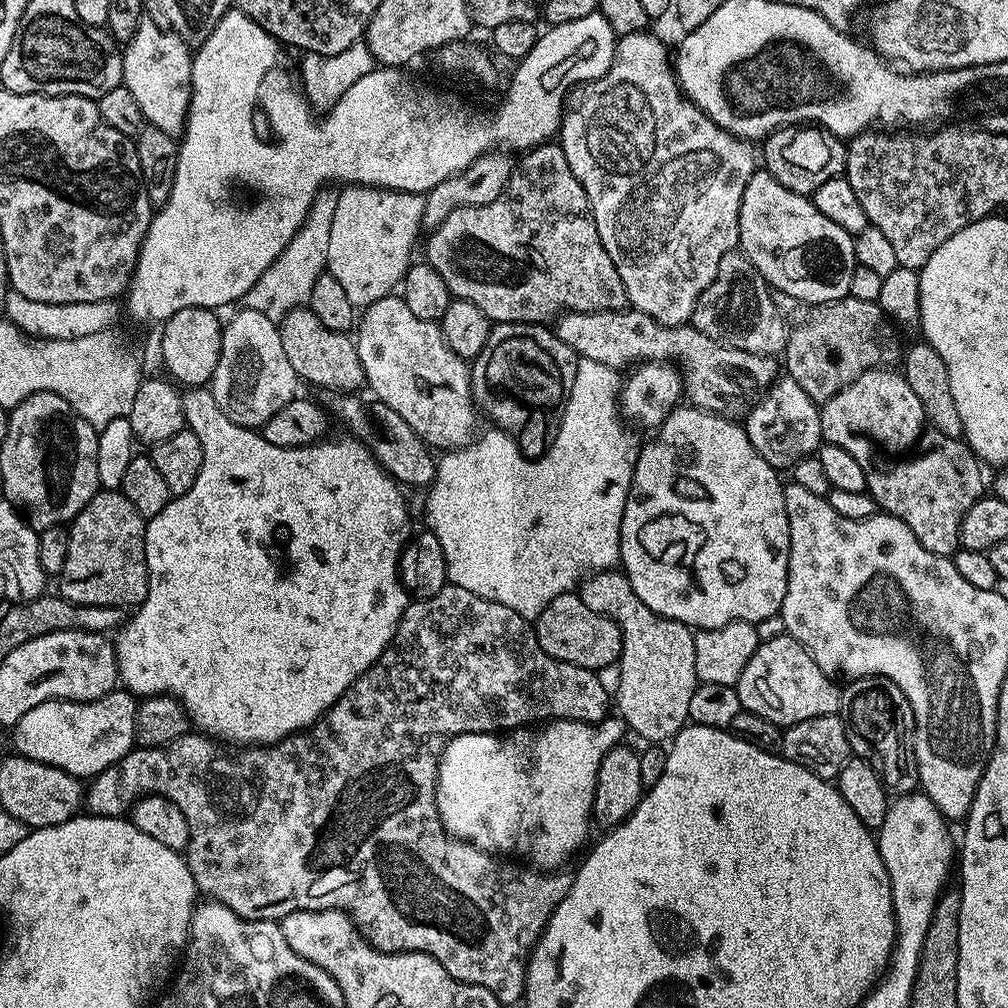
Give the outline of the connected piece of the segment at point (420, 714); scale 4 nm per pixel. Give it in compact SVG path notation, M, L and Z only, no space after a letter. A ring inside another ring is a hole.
M449 582L445 584L442 590L438 590L438 594L434 594L434 598L426 598L425 600L413 599L405 606L402 618L396 627L396 633L392 635L392 643L388 645L386 650L382 650L379 658L342 693L338 698L338 702L334 702L334 706L329 708L311 728L306 728L302 732L295 732L293 736L279 740L276 744L265 744L263 746L225 746L223 743L217 742L212 737L205 736L199 731L189 730L183 736L174 738L174 742L166 742L162 746L154 746L153 748L133 747L132 751L124 755L117 764L110 766L106 770L102 770L99 774L91 777L87 781L83 807L93 816L120 816L121 814L127 813L132 805L144 796L161 796L162 798L166 798L170 802L174 802L174 806L178 806L178 810L182 810L182 814L186 818L186 826L190 830L186 859L190 874L196 883L196 891L201 897L218 901L222 906L234 910L234 914L238 914L243 920L274 920L279 922L283 920L286 914L294 914L298 910L326 910L327 908L336 908L339 912L347 912L351 916L360 935L363 936L364 941L370 946L374 946L383 952L421 952L430 958L434 958L434 962L442 965L446 970L446 974L450 974L456 980L461 980L467 984L477 984L486 990L490 990L490 994L494 994L494 998L498 998L498 1002L502 1006L508 1006L508 1004L519 1005L524 994L524 978L528 973L528 957L532 955L533 948L536 947L536 943L539 942L545 926L548 925L548 919L552 917L554 910L562 902L562 898L566 898L566 894L570 894L573 873L571 871L568 872L568 870L560 870L555 874L549 874L547 871L537 870L532 866L519 868L516 864L507 864L504 861L507 859L497 858L493 853L484 851L483 848L475 848L473 844L467 844L464 840L457 840L455 836L449 836L448 831L442 826L440 815L436 809L436 775L440 769L440 756L444 753L444 747L448 745L448 741L452 740L455 736L461 736L464 732L495 733L497 730L519 730L531 725L533 723L531 720L536 720L535 722L581 720L587 724L598 724L609 715L608 704L610 708L610 693L602 690L602 682L598 682L596 672L593 669L574 666L570 662L562 662L561 660L556 660L550 654L546 654L546 650L542 650L542 646L538 646L535 627L518 614L514 614L514 610L510 610L510 606L502 606L498 602L490 602L486 598L478 598L478 594L474 594L470 590L462 590L462 586Z

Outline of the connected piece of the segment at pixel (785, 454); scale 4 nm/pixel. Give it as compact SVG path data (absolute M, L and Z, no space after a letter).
M790 375L777 379L752 405L748 415L743 417L742 427L754 450L758 450L758 454L777 470L791 470L802 458L819 453L824 440L820 408Z

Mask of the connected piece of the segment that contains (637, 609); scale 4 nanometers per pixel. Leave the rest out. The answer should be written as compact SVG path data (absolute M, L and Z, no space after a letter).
M609 570L588 574L578 585L578 595L590 610L610 618L620 628L622 634L622 650L620 651L620 677L618 690L614 693L614 704L620 707L619 719L623 720L629 729L632 728L644 740L671 741L672 737L680 733L680 729L689 723L688 711L690 698L694 698L697 686L696 671L694 670L694 638L696 632L687 624L671 620L665 616L654 614L646 602L634 594L634 586L630 586L627 576L620 570Z

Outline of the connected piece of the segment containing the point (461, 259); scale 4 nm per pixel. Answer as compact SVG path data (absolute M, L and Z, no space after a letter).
M559 143L537 144L536 147L527 149L521 156L524 157L518 160L513 167L512 177L506 182L502 194L498 194L498 198L494 198L494 202L490 202L486 206L466 206L454 210L437 228L433 228L427 233L428 256L426 256L426 262L431 268L438 270L438 274L442 274L442 282L446 282L446 286L452 291L455 299L474 302L474 306L478 306L478 310L482 310L482 314L486 314L486 318L496 324L547 325L565 312L618 312L627 309L629 307L628 295L622 286L622 278L618 278L618 270L614 266L610 254L606 254L606 246L602 246L602 242L598 238L596 223L589 215L586 190L582 190L578 178L574 178L574 170L570 170L570 162L566 162L566 154L560 148Z

